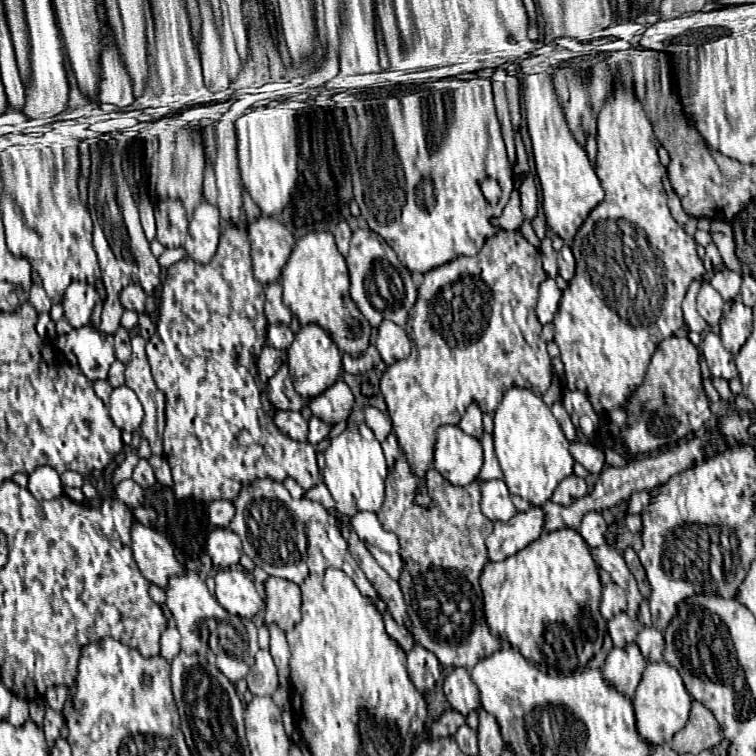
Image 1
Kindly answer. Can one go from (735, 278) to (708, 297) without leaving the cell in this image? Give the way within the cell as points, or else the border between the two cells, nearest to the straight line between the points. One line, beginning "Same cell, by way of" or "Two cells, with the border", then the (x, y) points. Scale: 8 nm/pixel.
Two cells, with the border (709, 279), (710, 284), (721, 294), (721, 297), (724, 299), (724, 302), (726, 304)

